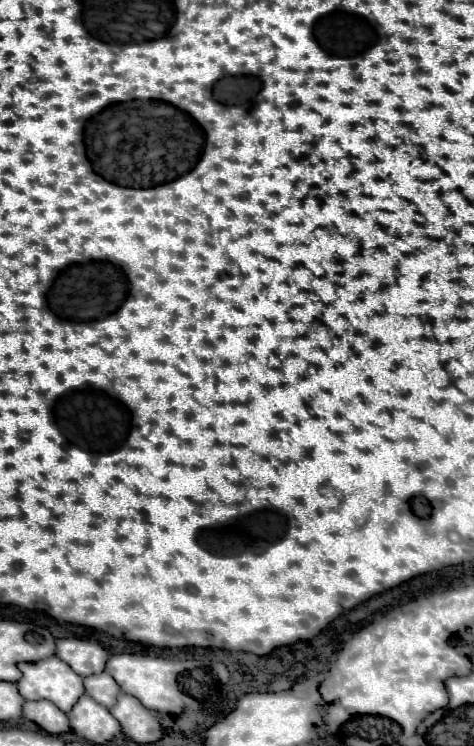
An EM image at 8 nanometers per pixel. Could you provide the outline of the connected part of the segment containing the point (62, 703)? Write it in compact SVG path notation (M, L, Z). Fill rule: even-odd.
M55 655L37 663L21 663L17 667L23 673L23 677L17 681L17 689L29 701L47 699L61 711L69 713L85 691L83 679Z

